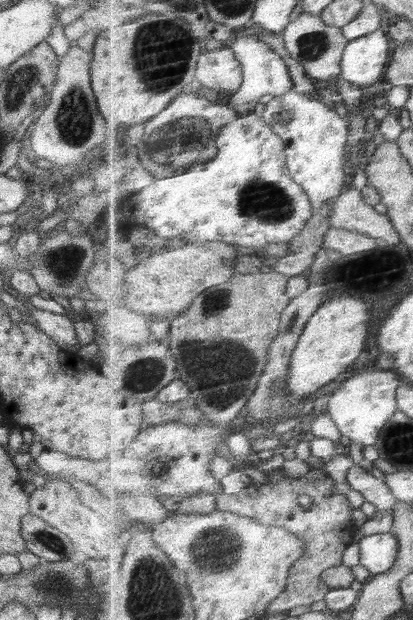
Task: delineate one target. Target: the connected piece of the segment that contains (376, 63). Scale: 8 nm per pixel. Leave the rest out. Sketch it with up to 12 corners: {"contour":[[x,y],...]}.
{"contour":[[390,34],[346,42],[343,75],[371,91],[390,67]]}

